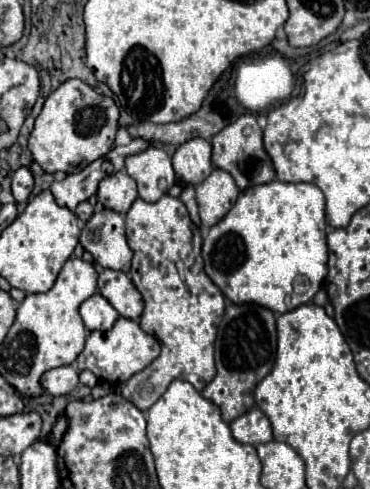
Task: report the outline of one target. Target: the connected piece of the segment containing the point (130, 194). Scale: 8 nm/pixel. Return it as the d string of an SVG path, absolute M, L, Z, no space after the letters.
M125 170L103 178L99 186L101 186L101 204L119 214L127 214L131 204L137 200L135 180Z

